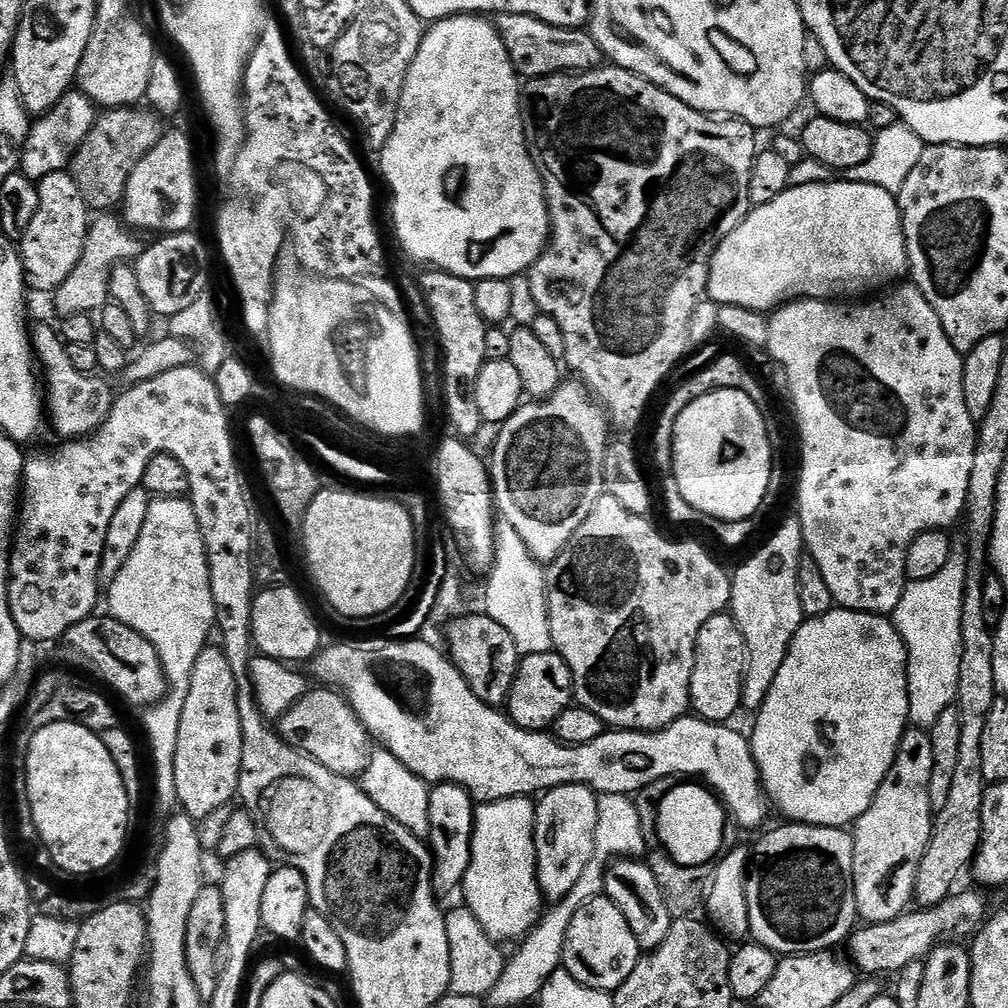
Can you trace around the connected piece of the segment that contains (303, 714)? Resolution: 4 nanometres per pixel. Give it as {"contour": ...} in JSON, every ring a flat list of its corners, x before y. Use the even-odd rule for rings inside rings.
{"contour":[[316,686,313,692,312,689,305,691,303,698,285,716,280,717,278,731,289,746,296,748,299,752,303,752,311,760,316,760,322,766,326,766,326,770,330,770,339,776,359,777,368,764,370,755,368,732,364,729,362,721,356,716,356,711,349,706,348,699,331,686]]}

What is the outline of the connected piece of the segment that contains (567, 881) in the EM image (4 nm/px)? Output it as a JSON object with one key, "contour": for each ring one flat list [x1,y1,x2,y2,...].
{"contour":[[558,786,543,793,535,801,534,846,536,847,536,877,540,883,540,894,545,901,557,902,576,890,576,883,584,876,592,856,597,855,596,827,598,826,598,796,586,786]]}

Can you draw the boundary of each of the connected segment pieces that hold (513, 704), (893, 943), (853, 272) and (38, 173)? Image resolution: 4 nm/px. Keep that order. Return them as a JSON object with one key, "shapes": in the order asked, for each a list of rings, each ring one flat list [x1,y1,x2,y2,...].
{"shapes":[[[556,651,530,654,523,657,516,667,516,677,508,695,506,715,519,728,531,732,548,730,555,725,556,720,573,703,572,675,570,666,556,653]],[[984,890,976,891,980,892,957,891,932,908,909,910,890,922,857,927,846,941,847,959,863,975,879,976,878,974,890,973,893,975,905,968,906,964,927,958,933,948,941,942,971,941,990,915,989,893]],[[833,178,827,184,790,186,782,194,778,194,778,198,774,198,774,202,755,205,749,211,748,217,730,234,726,234,726,238,722,238,722,242,716,247,716,253,712,259,712,269,708,275,708,291,706,296,707,299,721,306,726,304,730,306,742,306,743,308,749,308,761,314,768,314,781,307,785,302,791,302,793,300,831,300,836,302,841,298,860,298,865,294,875,293,872,292,875,288,885,287,884,289,887,289,889,286,903,281,908,275,908,251,906,250,906,242,904,241,904,227,902,226,897,197,891,192,882,190,882,186,855,184,847,178]],[[69,90,49,112,43,113,33,123,22,150,19,171,37,182,46,178,46,174,65,171,71,165,78,146,82,146,86,134,90,134,97,115,97,105,89,96,79,90]]]}

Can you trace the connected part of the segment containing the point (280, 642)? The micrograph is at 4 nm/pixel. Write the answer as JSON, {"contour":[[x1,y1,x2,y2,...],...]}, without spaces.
{"contour":[[268,586,264,593,252,601,252,638,259,655,269,656,275,660,296,662,292,660,311,661,321,651,320,628,312,621,306,605,292,588]]}

